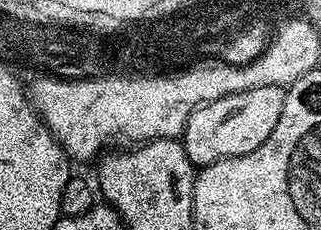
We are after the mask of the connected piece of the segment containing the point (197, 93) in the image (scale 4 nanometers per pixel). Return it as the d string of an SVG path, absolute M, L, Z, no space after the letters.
M260 56L260 60L252 64L252 68L224 68L224 64L208 64L208 68L196 68L196 72L188 72L188 76L172 76L172 80L136 80L129 74L96 76L93 80L84 80L85 78L57 78L52 74L44 74L41 75L41 80L33 82L32 88L30 84L30 99L33 108L69 158L73 161L95 161L101 153L113 146L139 146L150 140L175 140L183 137L186 122L196 108L230 94L260 88L260 68L270 68L272 72L272 64L266 66L264 62L262 66L262 58L264 56Z

